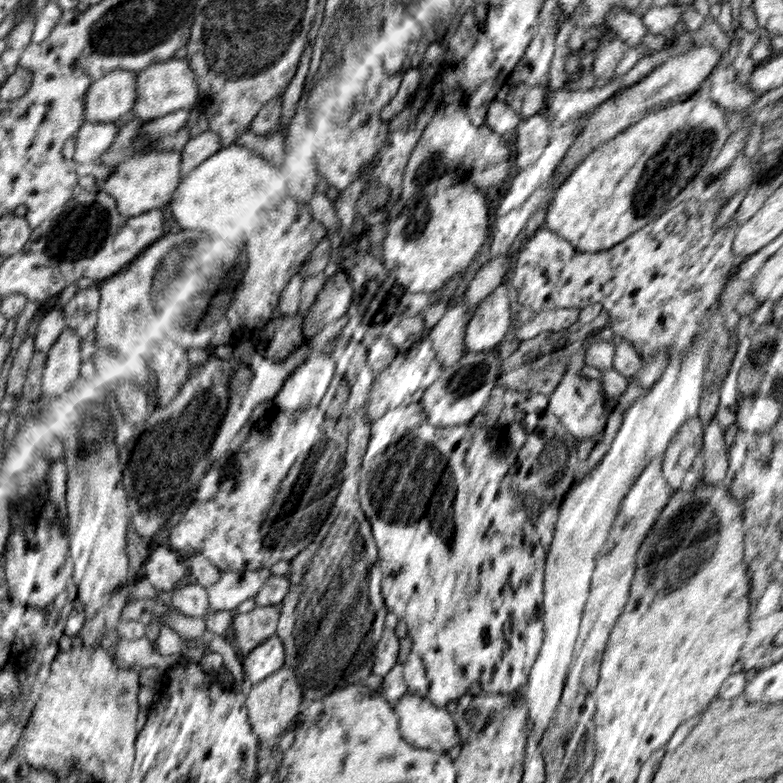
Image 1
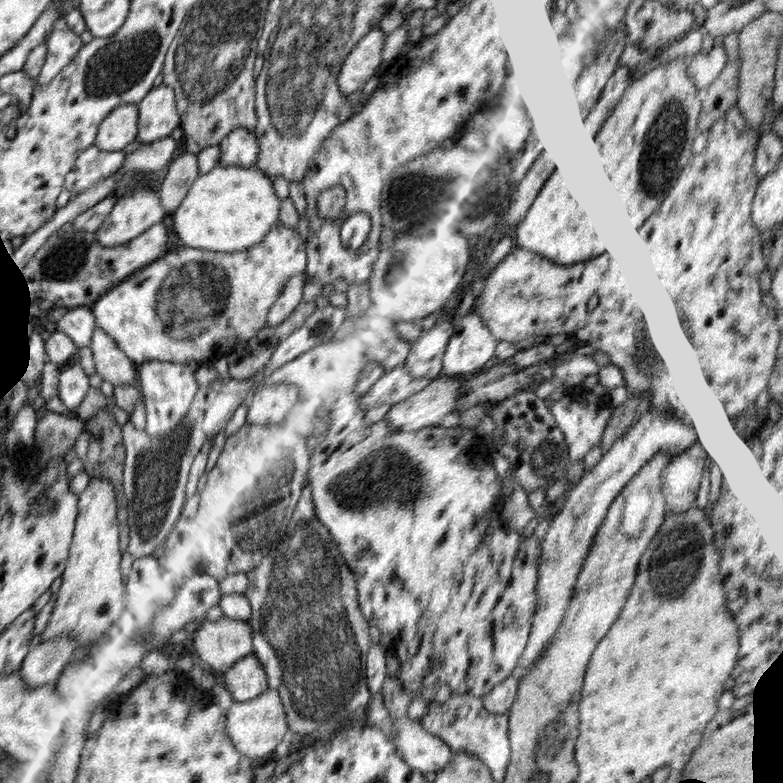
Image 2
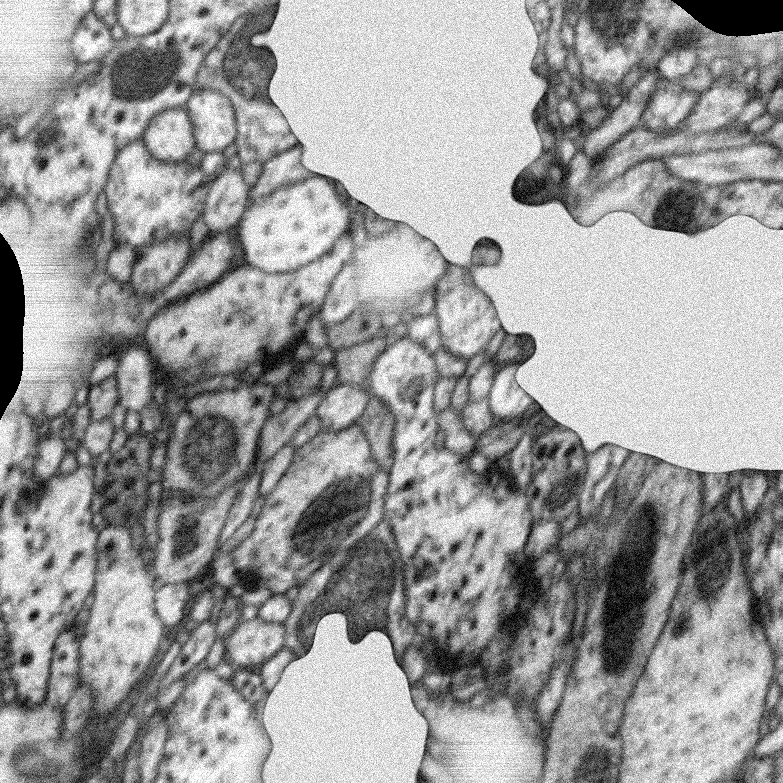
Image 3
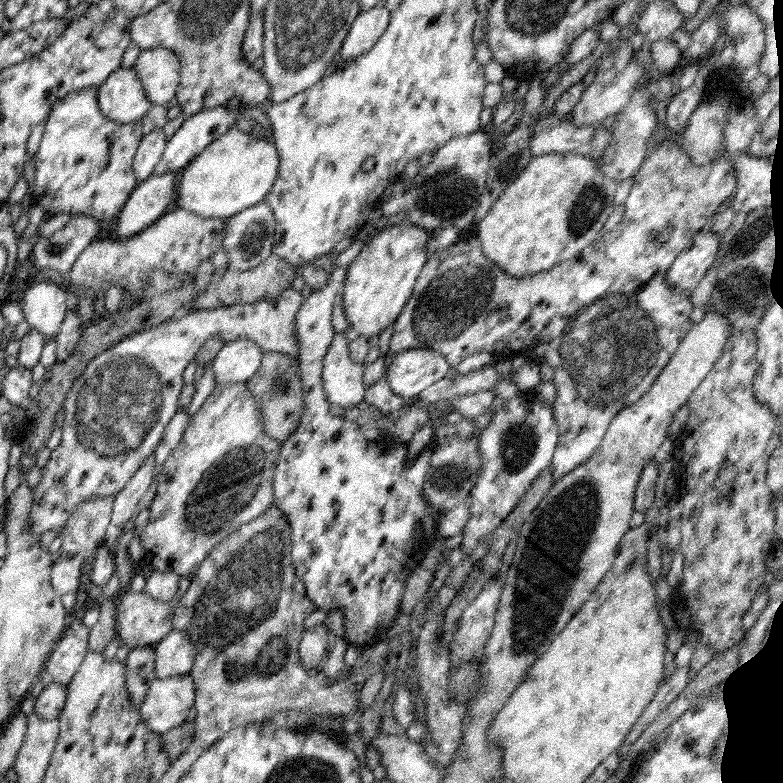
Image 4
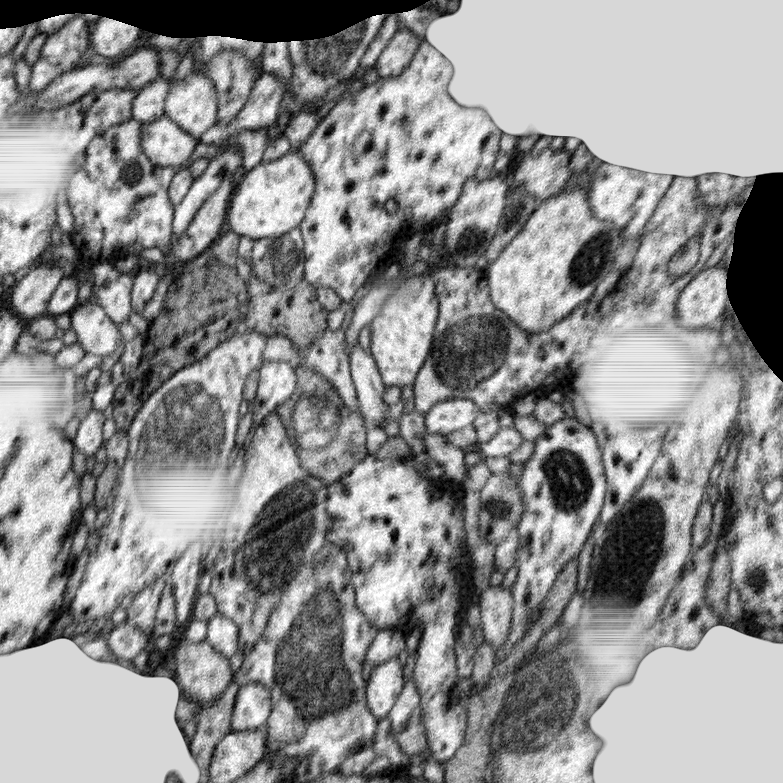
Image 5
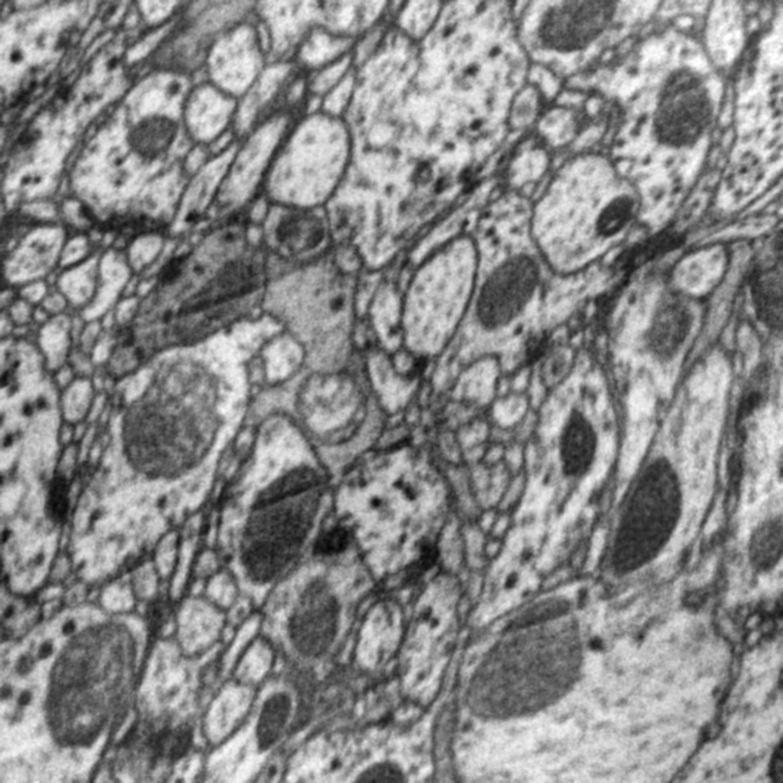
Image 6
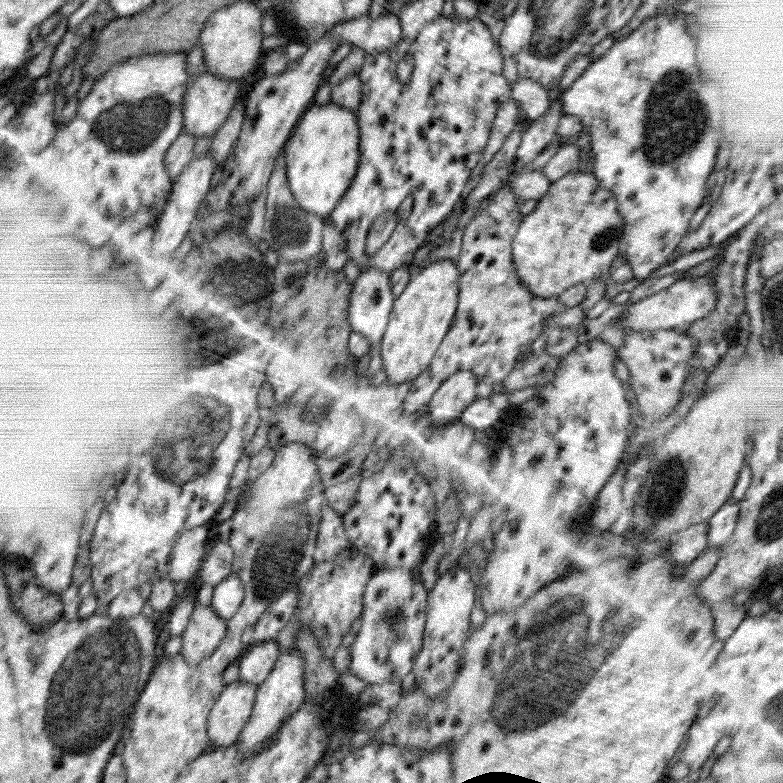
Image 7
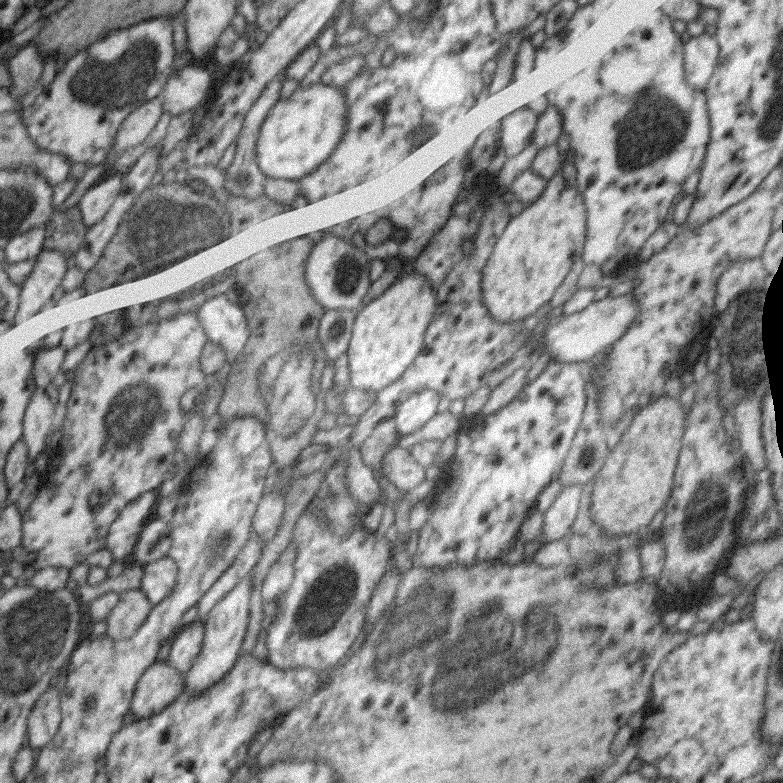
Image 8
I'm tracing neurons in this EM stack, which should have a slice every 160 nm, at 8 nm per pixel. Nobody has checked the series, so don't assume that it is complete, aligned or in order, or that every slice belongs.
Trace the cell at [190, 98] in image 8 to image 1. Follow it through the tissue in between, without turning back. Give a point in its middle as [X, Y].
[113, 97]

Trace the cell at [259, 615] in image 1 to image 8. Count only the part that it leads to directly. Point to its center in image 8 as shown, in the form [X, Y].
[133, 608]

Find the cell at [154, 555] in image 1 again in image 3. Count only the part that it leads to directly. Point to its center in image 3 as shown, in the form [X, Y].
[173, 596]

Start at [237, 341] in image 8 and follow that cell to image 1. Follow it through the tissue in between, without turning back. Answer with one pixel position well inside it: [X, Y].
[308, 385]

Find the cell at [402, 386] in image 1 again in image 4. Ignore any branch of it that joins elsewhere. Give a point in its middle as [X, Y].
[380, 395]

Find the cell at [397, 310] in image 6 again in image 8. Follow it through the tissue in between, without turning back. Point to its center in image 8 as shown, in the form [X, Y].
[337, 274]

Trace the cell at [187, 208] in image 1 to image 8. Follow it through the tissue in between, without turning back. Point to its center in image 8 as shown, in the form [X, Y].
[302, 132]

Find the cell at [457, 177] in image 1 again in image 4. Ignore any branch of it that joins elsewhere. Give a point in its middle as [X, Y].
[378, 282]

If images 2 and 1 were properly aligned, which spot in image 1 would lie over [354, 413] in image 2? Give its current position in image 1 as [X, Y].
[384, 404]

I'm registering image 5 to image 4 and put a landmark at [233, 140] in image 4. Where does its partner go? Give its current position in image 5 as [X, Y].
[260, 171]

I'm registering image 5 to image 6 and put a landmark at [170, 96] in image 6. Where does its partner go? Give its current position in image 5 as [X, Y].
[143, 130]

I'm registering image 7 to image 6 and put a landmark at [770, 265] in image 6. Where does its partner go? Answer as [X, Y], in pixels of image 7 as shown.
[779, 282]

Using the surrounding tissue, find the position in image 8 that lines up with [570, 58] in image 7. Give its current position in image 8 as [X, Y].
[552, 19]

